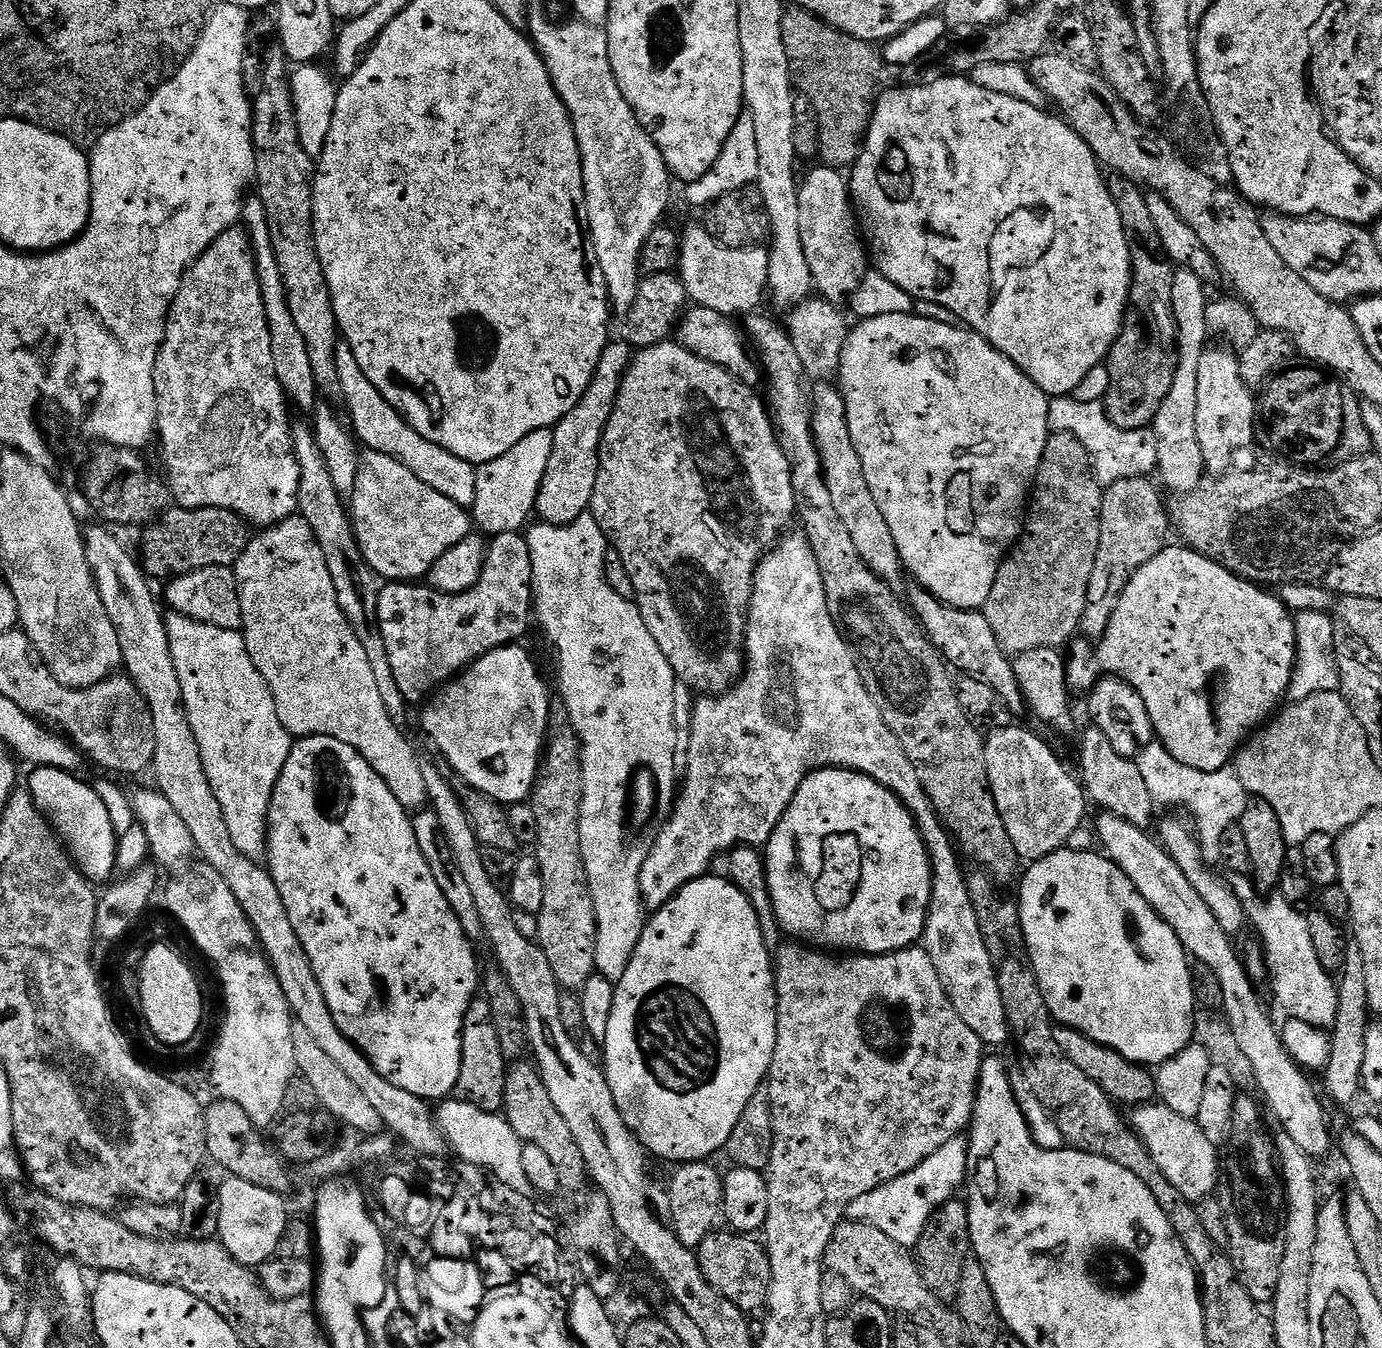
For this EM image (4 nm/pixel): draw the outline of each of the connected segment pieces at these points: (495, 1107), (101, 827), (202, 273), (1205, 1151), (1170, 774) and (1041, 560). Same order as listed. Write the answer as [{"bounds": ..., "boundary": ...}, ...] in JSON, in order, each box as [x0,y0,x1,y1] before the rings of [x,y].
[{"bounds":[455,999,509,1113],"boundary":[[[473,999],[464,1019],[462,1066],[458,1070],[455,1099],[466,1102],[470,1106],[478,1106],[478,1110],[503,1113],[508,1066],[509,1061],[505,1060],[502,1054],[502,1042],[498,1042],[498,1030],[492,1024],[492,1011],[487,999]]]},{"bounds":[26,767,117,882],"boundary":[[[33,767],[32,777],[26,784],[26,791],[34,798],[38,810],[56,830],[57,836],[66,845],[81,874],[90,882],[113,879],[116,867],[117,834],[110,822],[110,810],[104,796],[96,793],[88,784],[83,784],[79,775],[72,775],[60,769]]]},{"bounds":[154,227,300,526],"boundary":[[[243,227],[227,228],[204,253],[192,263],[184,280],[180,283],[178,294],[168,312],[168,325],[164,328],[164,338],[160,353],[154,366],[154,386],[156,387],[156,432],[158,444],[164,451],[164,468],[168,471],[166,483],[170,496],[182,508],[225,508],[236,512],[247,520],[249,525],[271,526],[281,524],[283,520],[297,515],[298,482],[300,471],[294,454],[292,441],[293,421],[288,420],[290,401],[285,396],[278,382],[278,374],[274,374],[274,357],[270,354],[270,326],[267,322],[266,310],[262,302],[262,290],[258,282],[256,259],[252,253],[252,243]]]},{"bounds":[1131,1102,1222,1202],"boundary":[[[1161,1102],[1133,1107],[1131,1112],[1132,1129],[1140,1135],[1140,1141],[1150,1150],[1150,1156],[1154,1162],[1158,1162],[1158,1170],[1166,1174],[1170,1186],[1175,1186],[1178,1194],[1187,1200],[1203,1202],[1209,1199],[1222,1180],[1222,1156],[1216,1153],[1219,1152],[1217,1145],[1206,1138],[1199,1123],[1190,1117],[1176,1114]]]},{"bounds":[1135,742,1250,866],"boundary":[[[1159,742],[1146,745],[1140,751],[1139,756],[1135,757],[1135,762],[1143,780],[1146,781],[1146,790],[1150,790],[1153,801],[1157,805],[1165,804],[1168,808],[1185,808],[1186,811],[1192,812],[1193,817],[1191,816],[1191,819],[1194,821],[1194,832],[1199,839],[1205,862],[1210,866],[1219,865],[1222,834],[1226,834],[1226,830],[1233,828],[1242,818],[1242,810],[1246,810],[1250,799],[1247,790],[1243,788],[1242,782],[1239,781],[1235,767],[1229,766],[1213,772],[1194,770],[1190,766],[1182,766],[1182,762],[1178,762],[1178,758],[1174,758],[1174,754],[1170,754],[1170,750],[1166,750],[1164,745]]]},{"bounds":[982,433,1104,652],"boundary":[[[1053,433],[1039,463],[1024,531],[1012,551],[1001,560],[994,586],[990,586],[990,598],[986,598],[982,609],[986,622],[990,622],[990,630],[994,630],[994,638],[998,638],[1005,652],[1063,649],[1080,632],[1090,590],[1090,574],[1094,574],[1094,558],[1098,558],[1103,501],[1104,488],[1092,469],[1089,452],[1073,434]]]}]

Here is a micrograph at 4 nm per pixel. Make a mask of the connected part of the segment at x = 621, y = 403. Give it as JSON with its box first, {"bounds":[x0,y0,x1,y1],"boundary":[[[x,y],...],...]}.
{"bounds":[590,342,797,694],"boundary":[[[665,342],[641,348],[633,355],[632,365],[622,378],[606,430],[600,438],[600,465],[594,482],[590,515],[604,531],[604,539],[622,554],[622,563],[630,573],[630,582],[634,582],[634,603],[650,634],[654,634],[654,642],[658,642],[662,654],[666,654],[666,662],[670,662],[677,681],[700,694],[723,694],[743,676],[746,667],[744,635],[748,629],[756,567],[760,559],[776,547],[782,534],[789,531],[788,523],[797,515],[792,467],[790,462],[786,462],[786,454],[782,454],[780,437],[772,425],[765,401],[761,397],[759,400],[752,392],[755,391],[749,385],[743,384],[722,366],[714,366],[714,362],[698,358],[698,354],[690,354],[690,350],[678,343]]]}

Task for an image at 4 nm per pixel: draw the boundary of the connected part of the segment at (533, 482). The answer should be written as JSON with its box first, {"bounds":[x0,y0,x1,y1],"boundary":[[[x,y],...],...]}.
{"bounds":[472,428,553,536],"boundary":[[[543,428],[518,442],[505,455],[481,464],[476,469],[477,493],[472,507],[473,523],[488,536],[520,532],[535,511],[537,492],[544,480],[546,465],[553,449],[551,428]]]}

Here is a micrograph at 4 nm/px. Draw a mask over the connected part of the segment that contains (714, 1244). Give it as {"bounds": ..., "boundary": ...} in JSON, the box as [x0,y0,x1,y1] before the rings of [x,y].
{"bounds":[695,1230,770,1314],"boundary":[[[713,1230],[695,1249],[698,1266],[706,1282],[722,1294],[722,1298],[730,1298],[738,1310],[753,1314],[765,1307],[770,1294],[770,1258],[767,1247],[759,1239],[748,1234],[737,1234],[731,1230]]]}

